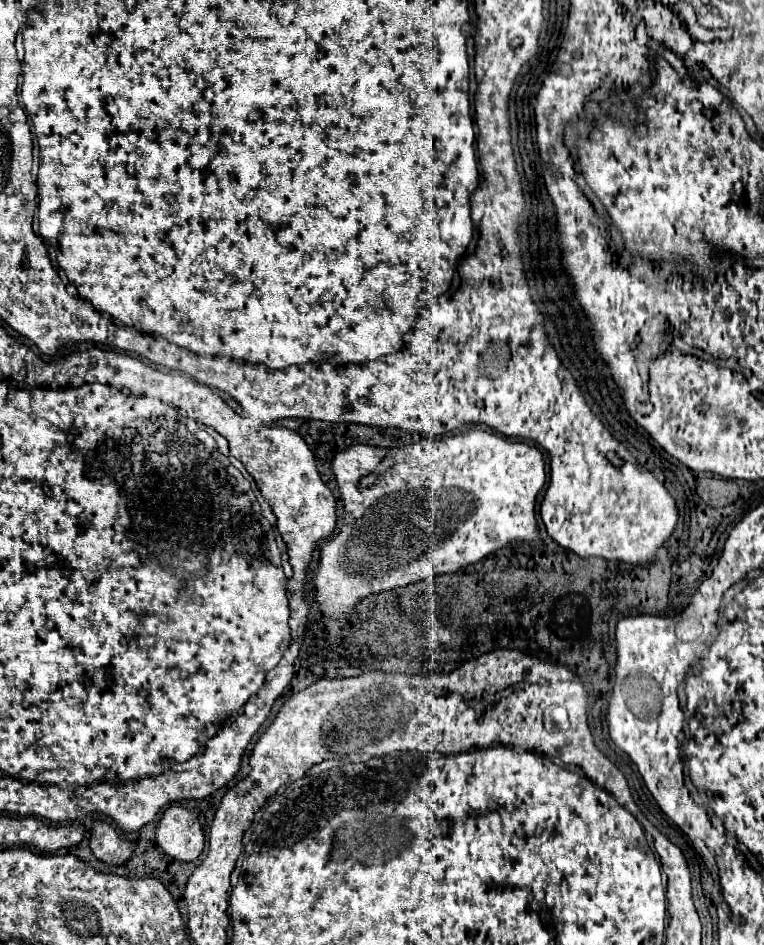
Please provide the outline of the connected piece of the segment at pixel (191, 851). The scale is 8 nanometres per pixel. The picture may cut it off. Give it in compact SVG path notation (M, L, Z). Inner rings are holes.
M170 805L156 827L156 841L166 855L178 861L194 861L204 849L204 833L198 815L180 805Z

